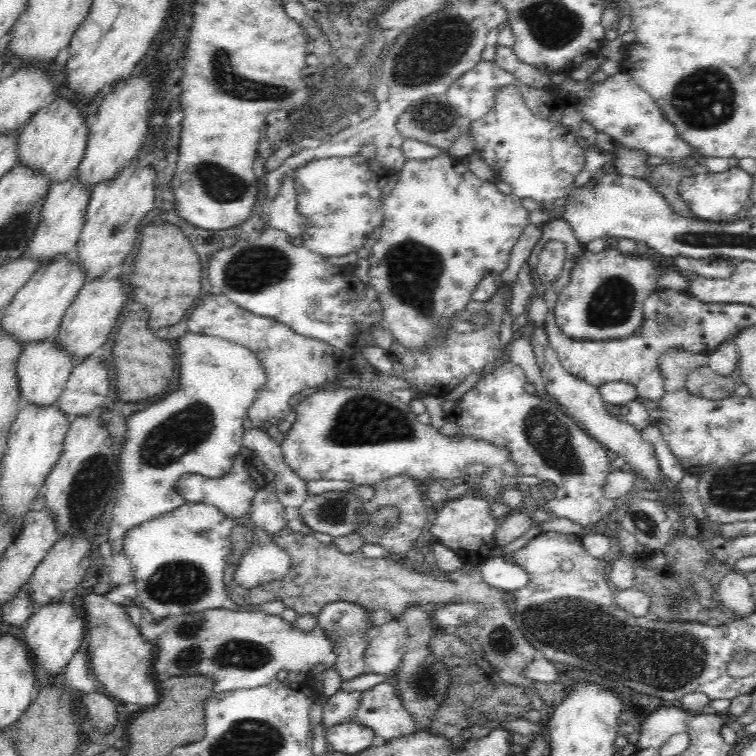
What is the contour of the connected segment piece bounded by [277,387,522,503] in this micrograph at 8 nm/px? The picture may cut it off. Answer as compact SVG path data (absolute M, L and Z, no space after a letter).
M340 387L315 391L299 402L295 409L296 422L277 440L282 461L304 482L310 480L342 480L354 486L374 486L383 480L406 475L421 485L431 480L465 480L474 493L493 503L499 500L502 489L516 484L522 476L506 447L468 435L446 435L442 429L418 421L410 404L400 401L394 394L388 395L376 389Z

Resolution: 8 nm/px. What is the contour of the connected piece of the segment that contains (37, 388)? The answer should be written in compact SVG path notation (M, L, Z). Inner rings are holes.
M54 339L42 340L42 342L24 346L16 361L16 376L22 406L23 404L32 406L54 406L57 404L61 392L67 385L73 366L70 357L55 345Z

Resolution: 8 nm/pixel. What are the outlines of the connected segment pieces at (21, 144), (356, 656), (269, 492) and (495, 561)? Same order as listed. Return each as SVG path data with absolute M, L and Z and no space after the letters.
M64 98L54 100L38 112L19 132L16 143L15 166L30 168L32 173L46 179L50 187L66 182L78 172L78 163L85 153L87 129L76 103Z
M330 602L328 606L324 606L322 612L317 616L317 627L323 630L334 648L334 656L336 656L334 668L339 671L344 681L352 680L352 678L356 678L356 676L365 672L364 654L369 637L376 627L372 623L372 617L370 617L371 611L355 602Z
M270 482L260 488L254 494L248 509L248 520L252 522L249 526L259 528L269 535L277 533L280 529L286 527L285 508L275 498L272 486L273 482Z
M502 556L484 560L479 571L488 587L503 592L518 590L530 582L530 577L524 570Z

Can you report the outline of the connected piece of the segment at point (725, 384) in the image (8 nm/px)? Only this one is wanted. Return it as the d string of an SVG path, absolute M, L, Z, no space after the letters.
M707 364L698 367L686 378L686 389L690 393L714 401L730 397L736 386L727 377L718 376Z

